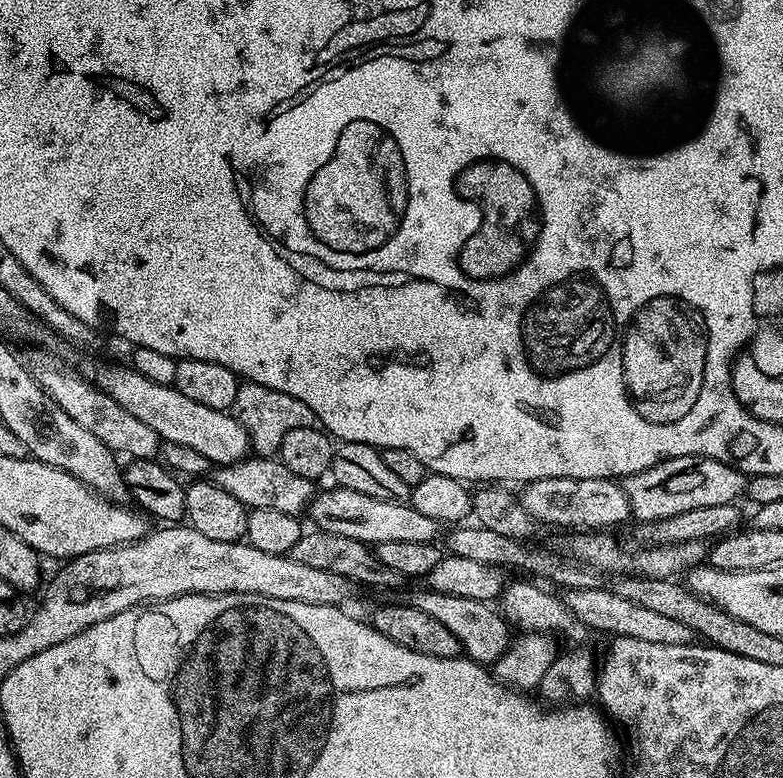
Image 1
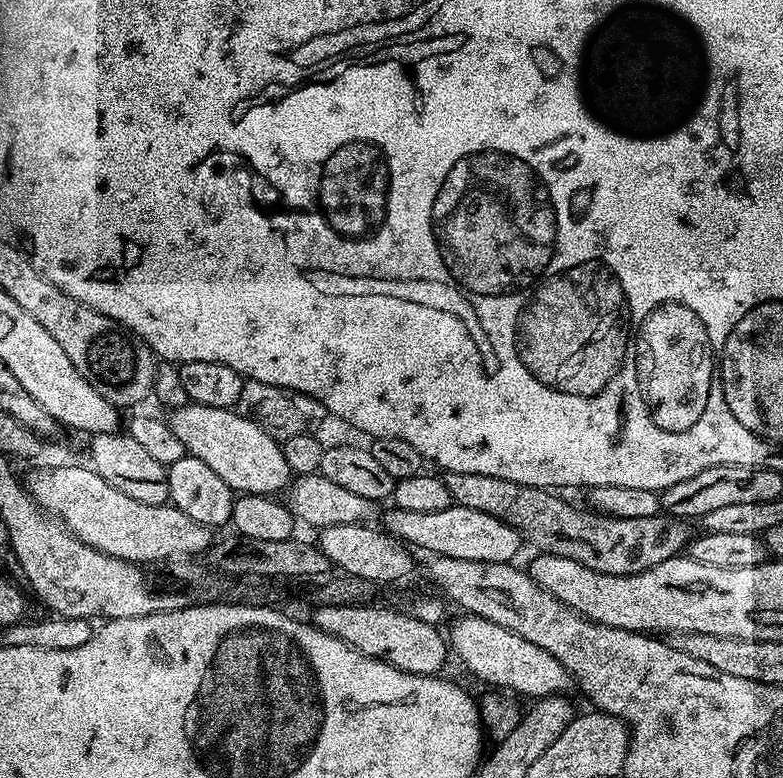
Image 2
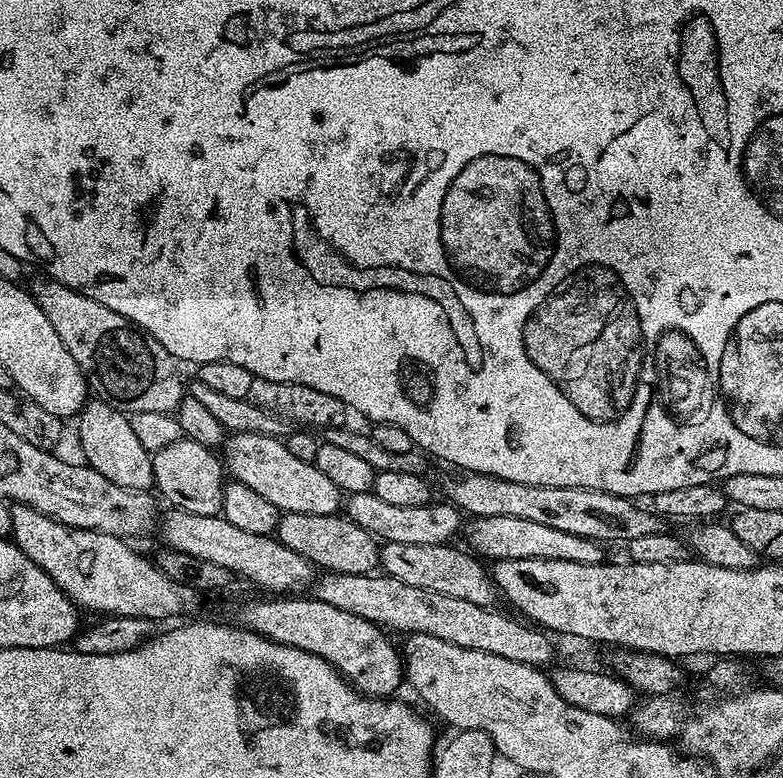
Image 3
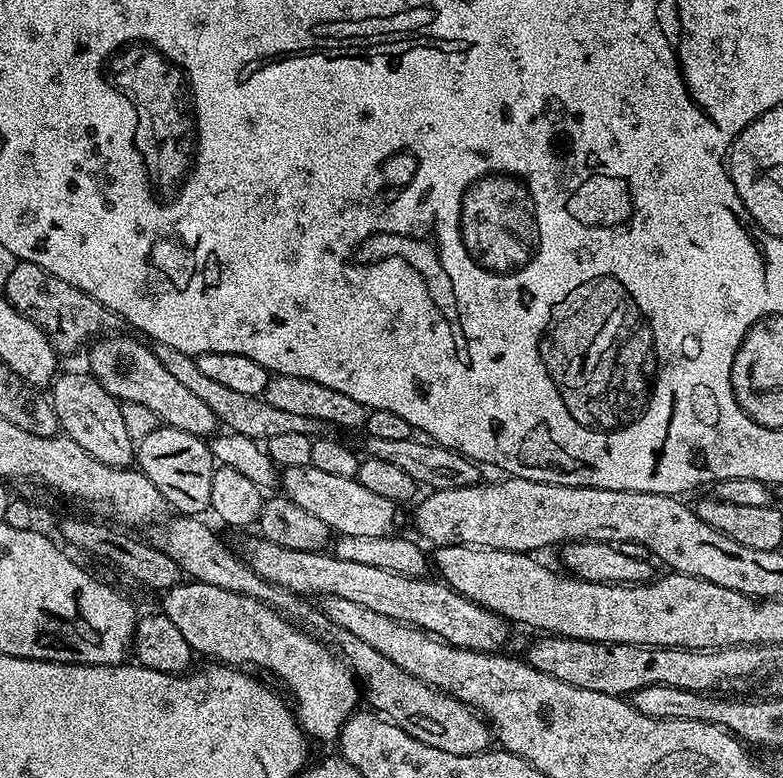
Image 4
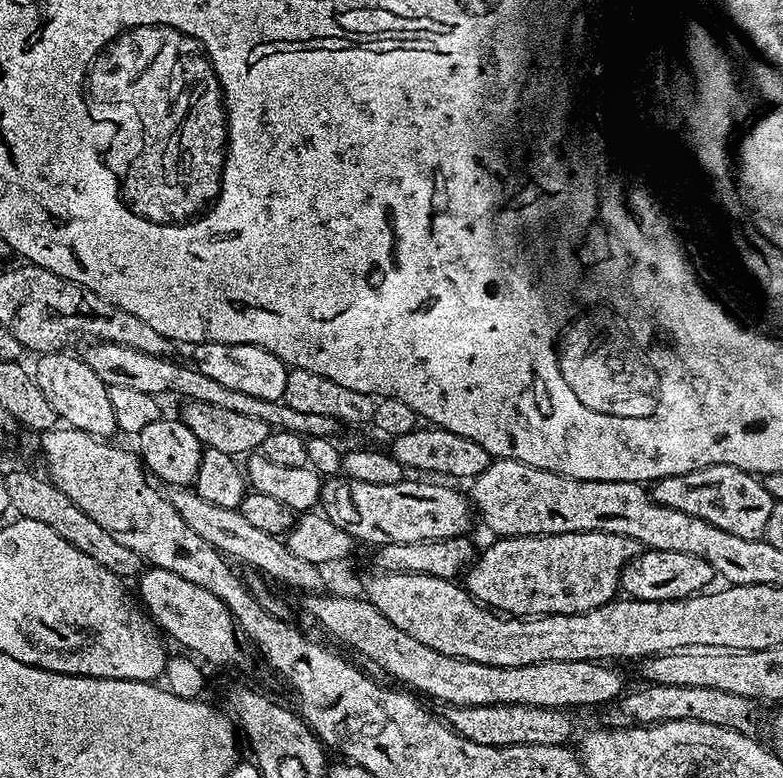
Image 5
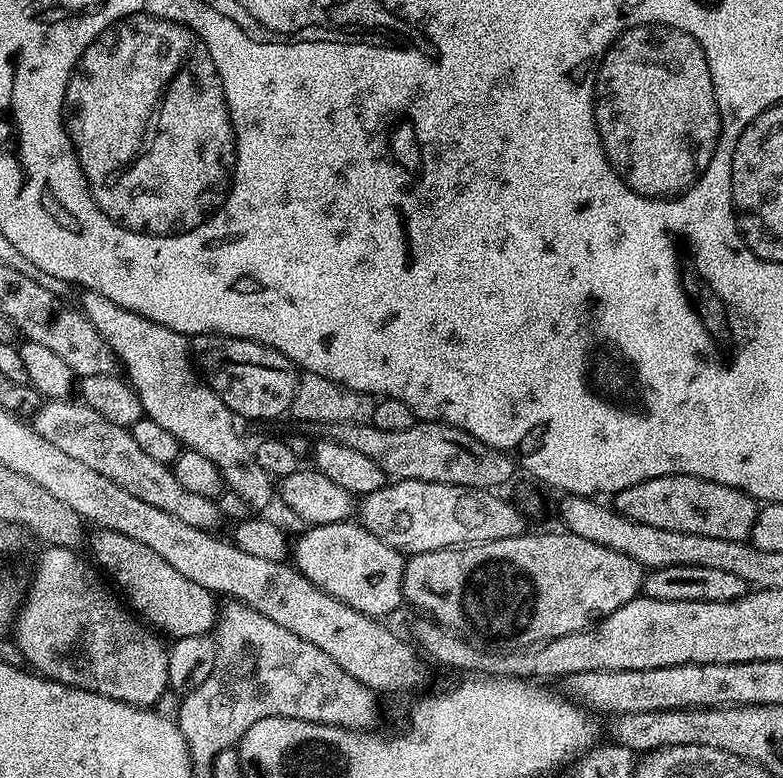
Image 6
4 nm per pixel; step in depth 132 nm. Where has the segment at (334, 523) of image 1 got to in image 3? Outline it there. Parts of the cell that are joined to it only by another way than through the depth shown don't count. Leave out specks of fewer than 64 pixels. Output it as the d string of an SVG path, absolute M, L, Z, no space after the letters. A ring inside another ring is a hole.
M478 516L471 523L472 525L468 528L469 545L467 544L467 547L477 557L488 562L514 558L538 558L539 560L602 564L606 560L605 545L601 541L582 538L578 534L566 534L566 530L554 530L554 526L542 526L542 522L530 522L530 518Z

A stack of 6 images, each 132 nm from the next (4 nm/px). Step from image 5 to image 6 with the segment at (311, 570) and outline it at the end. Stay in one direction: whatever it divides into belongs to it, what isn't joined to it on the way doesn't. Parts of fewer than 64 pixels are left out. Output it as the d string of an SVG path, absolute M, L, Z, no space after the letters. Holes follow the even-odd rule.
M52 398L41 403L30 423L46 442L60 447L70 458L78 458L86 466L98 470L98 474L106 474L110 482L118 482L122 490L130 490L134 498L142 498L142 502L150 502L150 506L158 506L158 510L166 510L166 514L174 514L186 526L198 526L209 530L215 529L216 523L222 520L220 505L216 500L202 498L202 494L193 494L178 482L175 471L162 462L154 462L150 454L139 448L134 442L131 431L122 426L114 426L98 410L88 404L77 402L72 398Z

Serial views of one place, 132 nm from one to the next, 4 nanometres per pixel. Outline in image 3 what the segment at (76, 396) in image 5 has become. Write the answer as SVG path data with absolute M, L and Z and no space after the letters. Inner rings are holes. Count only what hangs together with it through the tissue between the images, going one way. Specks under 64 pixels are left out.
M92 398L80 409L76 422L80 448L84 451L83 459L94 470L98 470L102 478L110 478L114 486L126 486L126 490L135 492L146 492L153 487L152 453L138 443L138 437L134 430L130 430L125 413L111 408L104 400Z

